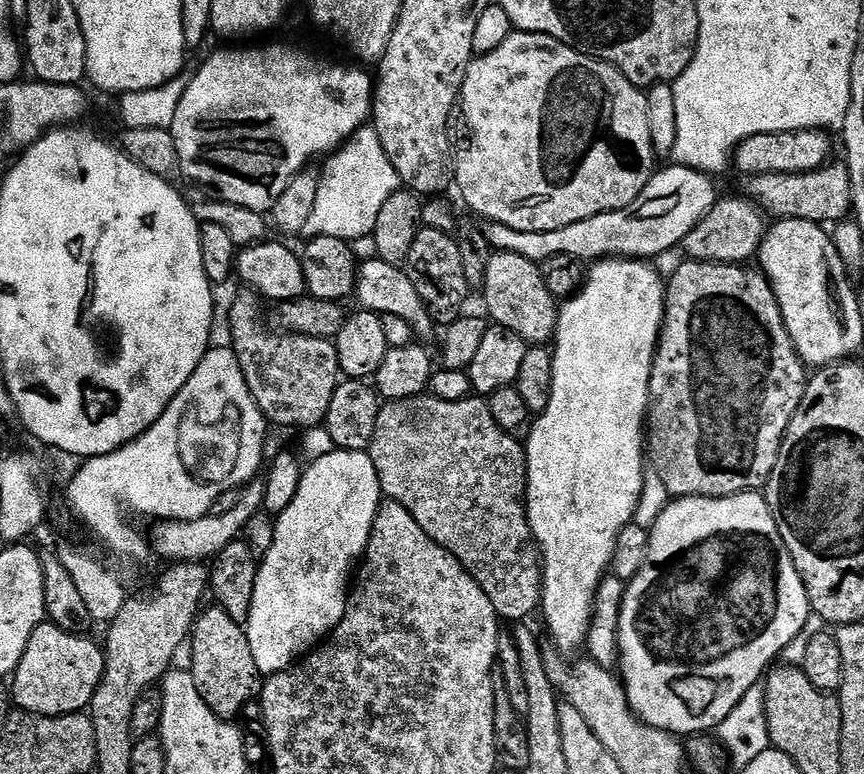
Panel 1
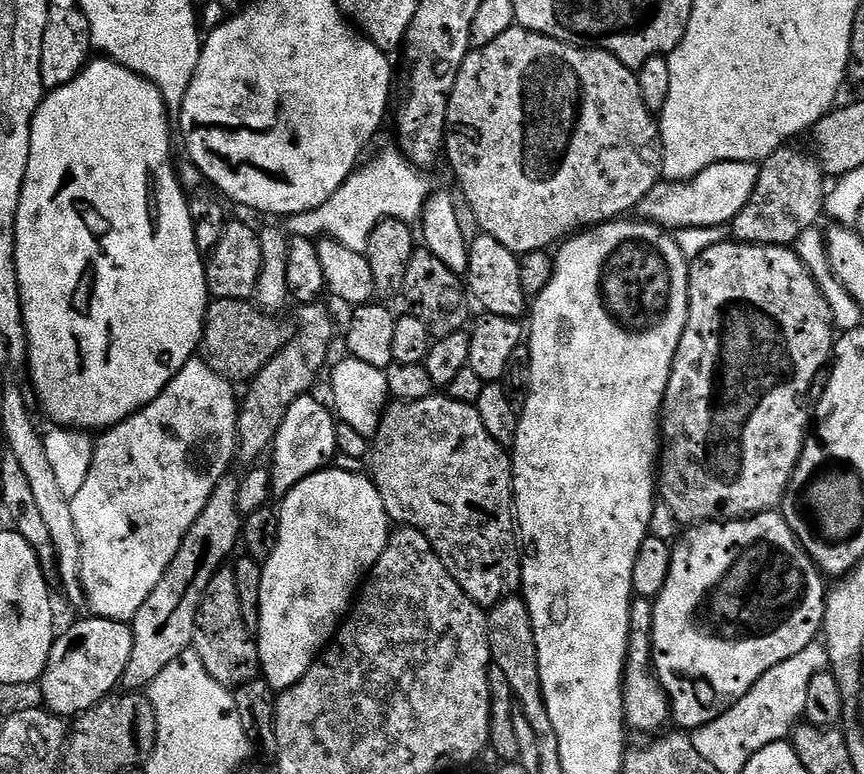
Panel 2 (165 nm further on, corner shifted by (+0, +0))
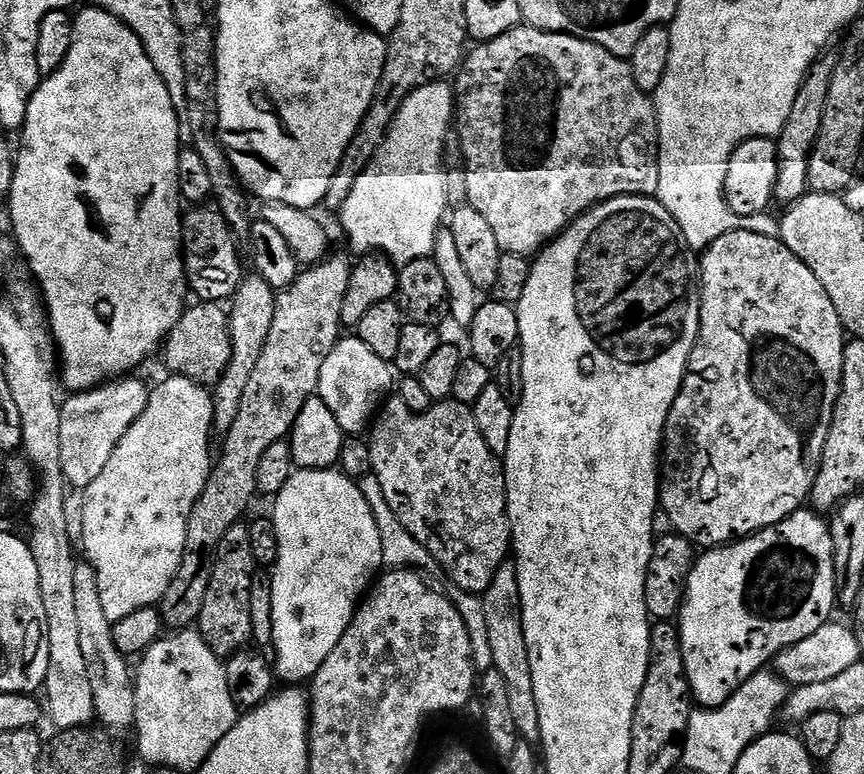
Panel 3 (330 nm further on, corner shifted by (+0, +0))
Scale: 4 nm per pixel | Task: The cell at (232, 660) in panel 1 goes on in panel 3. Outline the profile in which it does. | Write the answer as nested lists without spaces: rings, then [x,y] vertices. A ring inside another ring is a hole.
[[[241,522],[226,530],[226,538],[212,557],[210,586],[206,586],[206,602],[202,602],[202,614],[198,631],[206,646],[221,658],[233,656],[253,643],[250,626],[250,586],[252,576],[258,571],[254,550],[250,547],[248,524]]]

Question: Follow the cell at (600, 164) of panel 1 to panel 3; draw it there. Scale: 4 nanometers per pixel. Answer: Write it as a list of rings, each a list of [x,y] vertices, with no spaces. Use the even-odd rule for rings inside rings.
[[[527,26],[510,30],[493,40],[477,43],[475,47],[465,55],[464,63],[460,65],[454,80],[454,128],[460,133],[464,167],[469,176],[467,203],[478,210],[482,218],[486,218],[487,224],[494,230],[494,238],[498,238],[501,253],[535,257],[545,244],[552,243],[569,224],[573,224],[579,216],[596,205],[619,196],[655,197],[660,169],[660,131],[656,121],[656,106],[649,93],[638,90],[638,82],[634,82],[634,74],[627,59],[610,54],[589,40],[565,36],[563,32],[543,32]]]

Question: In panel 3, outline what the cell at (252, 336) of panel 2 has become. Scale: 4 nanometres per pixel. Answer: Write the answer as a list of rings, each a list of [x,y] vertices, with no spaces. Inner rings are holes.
[[[196,302],[181,316],[172,333],[162,345],[164,364],[172,374],[190,378],[195,384],[215,386],[220,375],[230,366],[232,338],[228,312],[216,302]]]

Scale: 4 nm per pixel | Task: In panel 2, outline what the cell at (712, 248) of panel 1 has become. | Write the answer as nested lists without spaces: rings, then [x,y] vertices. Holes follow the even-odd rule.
[[[785,146],[770,154],[759,165],[758,182],[754,194],[746,206],[732,219],[730,236],[737,244],[765,244],[766,246],[792,246],[803,232],[808,232],[816,224],[816,219],[823,217],[826,195],[826,177],[820,161],[815,155],[799,152],[796,146]]]

